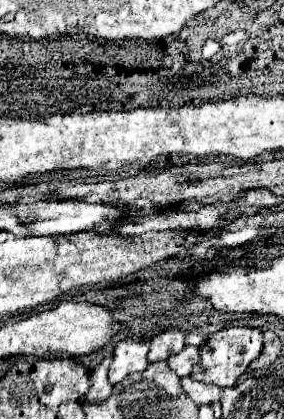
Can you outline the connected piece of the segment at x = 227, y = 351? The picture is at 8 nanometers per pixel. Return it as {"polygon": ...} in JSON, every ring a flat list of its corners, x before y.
{"polygon":[[226,326,218,332,214,332,210,338,204,340,200,350,200,362,194,366,192,376,206,384,216,384,220,388,234,386,238,378,246,372,248,364,258,358,262,350,262,332,256,328,244,328,244,326]]}

